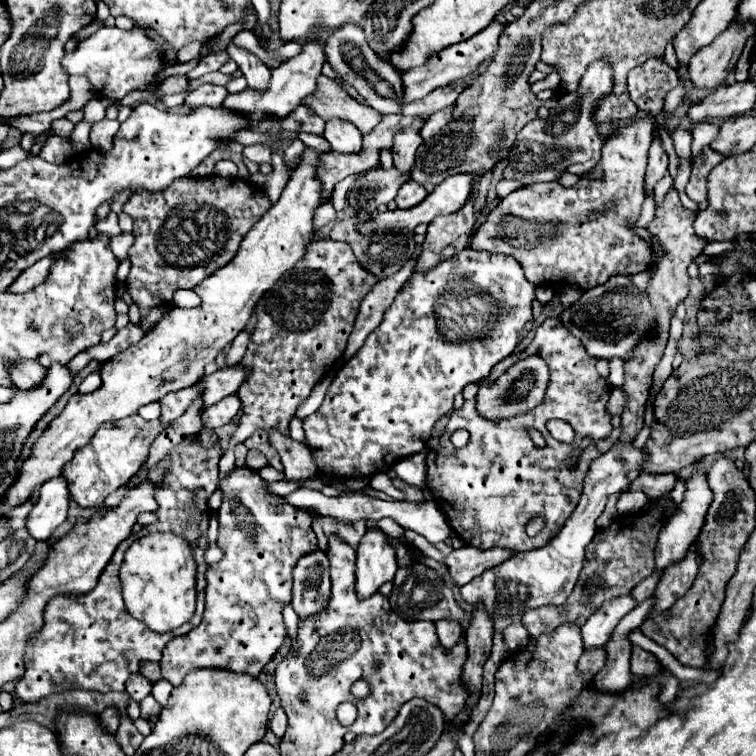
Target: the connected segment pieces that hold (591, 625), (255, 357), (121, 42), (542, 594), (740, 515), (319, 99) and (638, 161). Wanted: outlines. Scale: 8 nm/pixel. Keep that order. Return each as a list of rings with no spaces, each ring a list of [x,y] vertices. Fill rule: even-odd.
[[[631,594],[617,596],[617,598],[609,600],[609,602],[601,604],[601,608],[593,616],[589,616],[585,626],[581,628],[585,648],[605,646],[609,642],[609,636],[613,634],[613,628],[635,606],[637,606],[637,602],[635,602],[635,598]]]
[[[327,238],[327,240],[309,242],[305,246],[303,258],[295,264],[295,268],[287,272],[269,292],[265,292],[265,296],[261,296],[261,300],[255,304],[257,324],[255,324],[255,330],[251,332],[249,348],[241,360],[241,364],[251,370],[251,376],[237,392],[243,402],[243,416],[239,420],[235,434],[231,436],[228,449],[220,458],[219,480],[225,478],[235,465],[235,445],[245,442],[255,430],[277,428],[279,432],[289,436],[289,422],[295,416],[299,404],[303,404],[303,400],[311,394],[313,386],[327,372],[331,372],[333,364],[343,356],[347,338],[359,314],[359,304],[367,296],[367,292],[373,288],[375,282],[377,278],[369,274],[367,270],[363,270],[357,264],[357,260],[353,260],[353,252],[349,244]]]
[[[99,28],[93,36],[79,42],[73,54],[65,54],[63,68],[69,74],[85,74],[95,92],[111,98],[125,98],[135,90],[145,90],[157,94],[159,90],[159,72],[165,68],[163,46],[151,40],[145,30],[119,30],[119,28]]]
[[[625,444],[625,460],[617,456],[615,446],[607,454],[593,460],[585,476],[581,500],[573,510],[573,516],[569,516],[569,520],[563,524],[561,532],[547,546],[529,552],[519,552],[501,566],[485,570],[481,576],[461,588],[463,600],[469,604],[483,604],[495,622],[495,630],[505,630],[509,624],[521,620],[521,612],[525,612],[525,608],[563,604],[573,592],[577,576],[583,568],[583,552],[595,536],[595,520],[601,516],[607,496],[613,492],[621,492],[627,486],[627,472],[631,468],[641,468],[643,458],[643,450],[633,448],[633,444]]]
[[[719,456],[711,466],[707,478],[713,490],[713,502],[709,506],[705,526],[699,534],[699,550],[703,556],[703,564],[697,572],[697,578],[693,586],[687,590],[687,594],[673,604],[673,608],[655,614],[641,626],[641,632],[647,638],[653,638],[653,642],[667,648],[683,666],[693,668],[703,668],[705,664],[703,636],[719,614],[719,608],[725,600],[727,582],[737,572],[739,554],[755,528],[755,492],[749,486],[745,474],[735,466],[735,460]]]
[[[327,76],[317,78],[317,88],[313,96],[307,96],[303,104],[323,120],[329,120],[333,116],[351,120],[361,130],[361,134],[367,134],[381,120],[381,114],[377,110],[359,104],[335,80]]]
[[[649,114],[647,118],[633,120],[629,126],[619,128],[613,136],[609,136],[603,144],[603,156],[587,178],[577,186],[563,188],[559,182],[543,182],[533,186],[523,186],[501,200],[501,204],[489,214],[487,222],[473,234],[471,248],[477,252],[493,252],[513,256],[527,280],[535,286],[565,286],[577,284],[581,290],[595,288],[605,284],[611,276],[631,276],[637,272],[645,272],[653,254],[649,252],[649,244],[633,232],[633,226],[639,218],[641,204],[645,198],[645,168],[647,168],[647,150],[653,140],[655,118]],[[587,186],[587,200],[581,198],[581,188]]]

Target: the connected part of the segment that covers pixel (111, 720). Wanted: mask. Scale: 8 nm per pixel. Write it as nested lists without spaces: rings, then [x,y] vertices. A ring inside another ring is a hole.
[[[105,708],[105,712],[103,712],[99,718],[101,718],[101,724],[103,724],[111,734],[117,732],[117,726],[119,726],[119,712],[117,712],[115,708]]]

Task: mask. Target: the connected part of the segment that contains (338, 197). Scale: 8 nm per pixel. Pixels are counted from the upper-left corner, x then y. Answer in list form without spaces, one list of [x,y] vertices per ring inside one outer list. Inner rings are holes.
[[[358,175],[349,176],[336,184],[333,191],[333,206],[337,212],[347,205],[347,193],[352,190],[357,178]]]

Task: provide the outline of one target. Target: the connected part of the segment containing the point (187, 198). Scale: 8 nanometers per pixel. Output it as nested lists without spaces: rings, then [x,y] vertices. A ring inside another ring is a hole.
[[[181,178],[169,184],[169,188],[161,192],[137,192],[129,198],[129,202],[123,206],[123,210],[133,216],[133,234],[135,244],[129,250],[131,258],[131,272],[127,278],[127,290],[133,296],[133,302],[139,308],[155,308],[165,306],[171,302],[173,292],[179,288],[191,290],[195,288],[205,276],[211,276],[239,250],[241,240],[247,236],[247,232],[253,228],[253,224],[271,208],[271,200],[265,190],[247,184],[247,180],[241,178]]]

